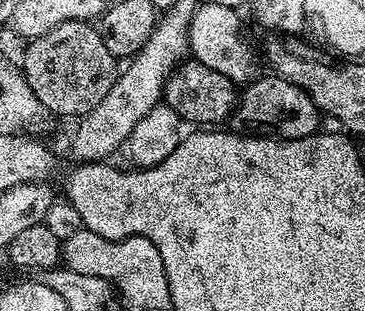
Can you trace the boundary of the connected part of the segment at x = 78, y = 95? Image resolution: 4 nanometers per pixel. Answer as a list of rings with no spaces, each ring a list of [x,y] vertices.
[[[91,22],[57,24],[53,32],[45,32],[45,36],[30,39],[26,46],[21,69],[29,88],[33,88],[33,96],[37,96],[48,115],[60,114],[63,118],[78,120],[93,108],[97,108],[97,104],[101,104],[105,96],[109,96],[109,88],[113,88],[117,77],[117,59],[111,55],[109,48],[105,48],[98,29]]]

